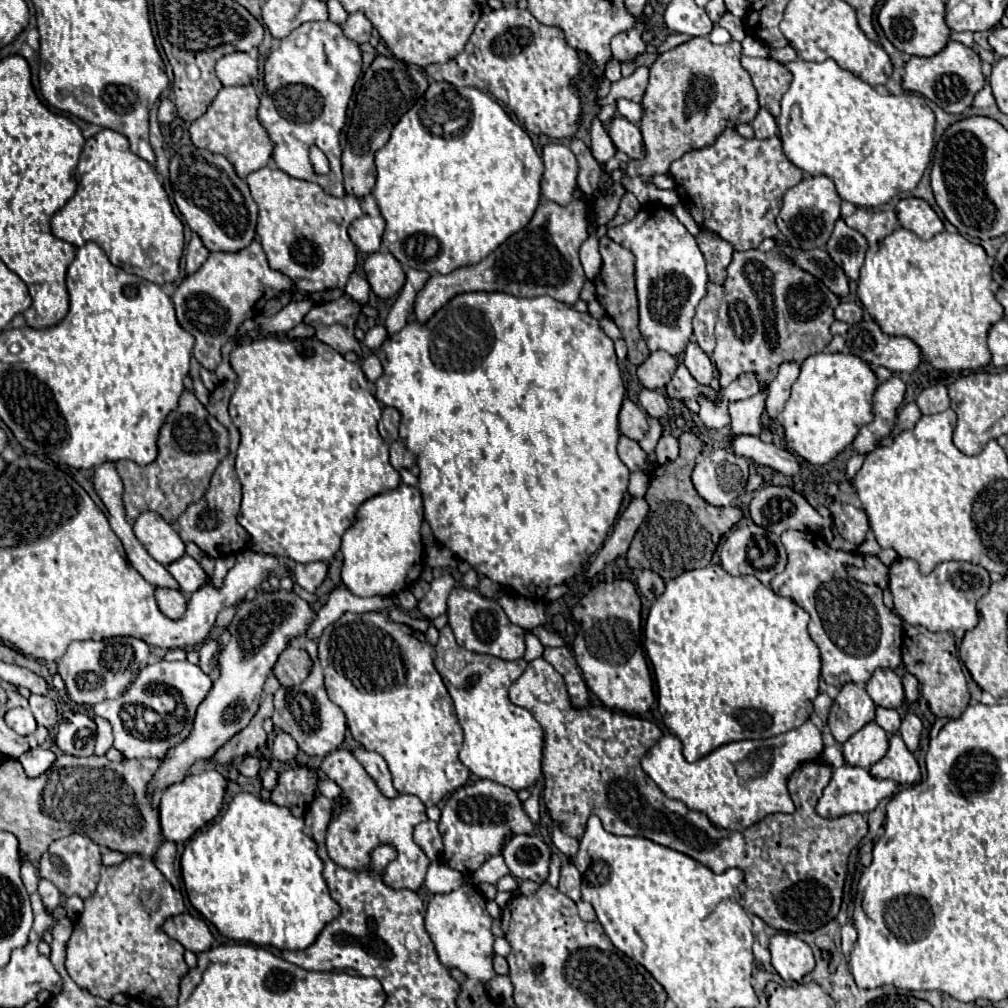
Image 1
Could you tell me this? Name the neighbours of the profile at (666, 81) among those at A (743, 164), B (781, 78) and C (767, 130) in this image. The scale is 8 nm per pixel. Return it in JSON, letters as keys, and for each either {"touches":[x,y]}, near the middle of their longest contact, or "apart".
{"A":{"touches":[702,147]},"B":{"touches":[751,80]},"C":{"touches":[756,115]}}

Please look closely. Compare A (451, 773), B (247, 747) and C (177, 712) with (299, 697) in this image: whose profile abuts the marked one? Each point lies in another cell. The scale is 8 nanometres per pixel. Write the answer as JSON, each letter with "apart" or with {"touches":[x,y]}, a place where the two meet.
{"A":{"touches":[326,689]},"B":{"touches":[273,706]},"C":"apart"}

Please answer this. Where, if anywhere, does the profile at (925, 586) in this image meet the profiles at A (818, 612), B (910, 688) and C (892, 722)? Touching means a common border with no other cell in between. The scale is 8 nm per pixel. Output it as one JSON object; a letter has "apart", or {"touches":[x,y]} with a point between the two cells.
{"A":{"touches":[897,614]},"B":"apart","C":"apart"}

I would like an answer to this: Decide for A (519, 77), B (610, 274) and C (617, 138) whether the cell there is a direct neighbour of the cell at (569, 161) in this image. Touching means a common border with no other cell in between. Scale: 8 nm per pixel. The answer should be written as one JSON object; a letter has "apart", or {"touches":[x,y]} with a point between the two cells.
{"A":{"touches":[555,140]},"B":"apart","C":"apart"}

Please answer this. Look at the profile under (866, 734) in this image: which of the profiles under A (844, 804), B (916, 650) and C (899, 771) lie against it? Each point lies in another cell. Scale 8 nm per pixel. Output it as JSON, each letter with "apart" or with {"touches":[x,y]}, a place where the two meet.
{"A":{"touches":[857,765]},"B":"apart","C":{"touches":[884,755]}}

